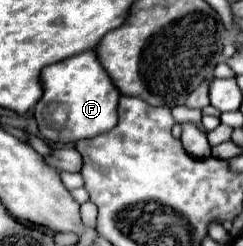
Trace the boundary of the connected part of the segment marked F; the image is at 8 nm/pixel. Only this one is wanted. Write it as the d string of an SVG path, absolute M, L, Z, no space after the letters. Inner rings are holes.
M96 49L72 55L66 61L48 65L42 71L44 95L34 107L40 135L54 143L74 143L110 131L118 123L120 91L102 67Z

